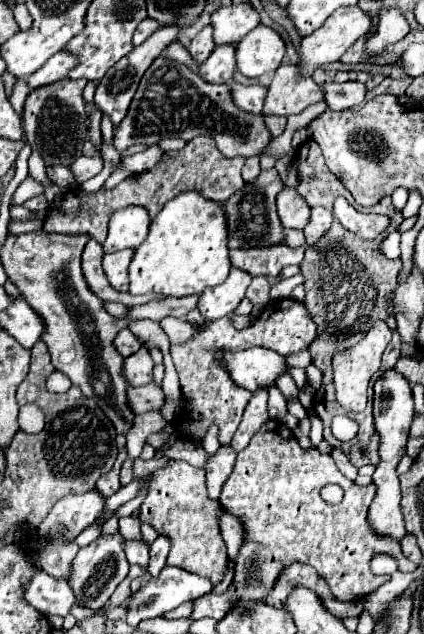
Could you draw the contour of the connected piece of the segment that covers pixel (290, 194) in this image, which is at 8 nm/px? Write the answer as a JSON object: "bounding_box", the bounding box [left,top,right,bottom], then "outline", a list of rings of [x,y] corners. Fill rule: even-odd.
{"bounding_box":[277,186,309,230],"outline":[[[283,186],[283,190],[277,194],[277,214],[285,228],[303,230],[309,220],[309,206],[295,188]]]}

